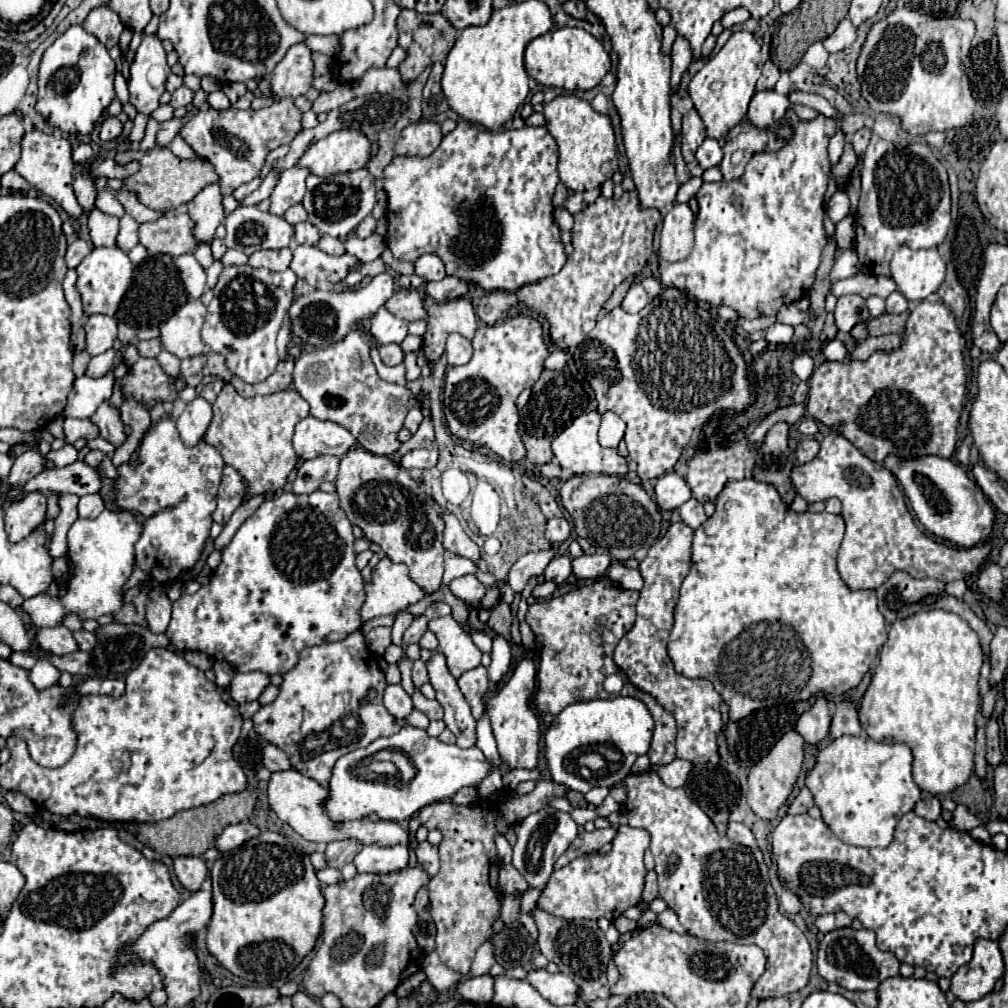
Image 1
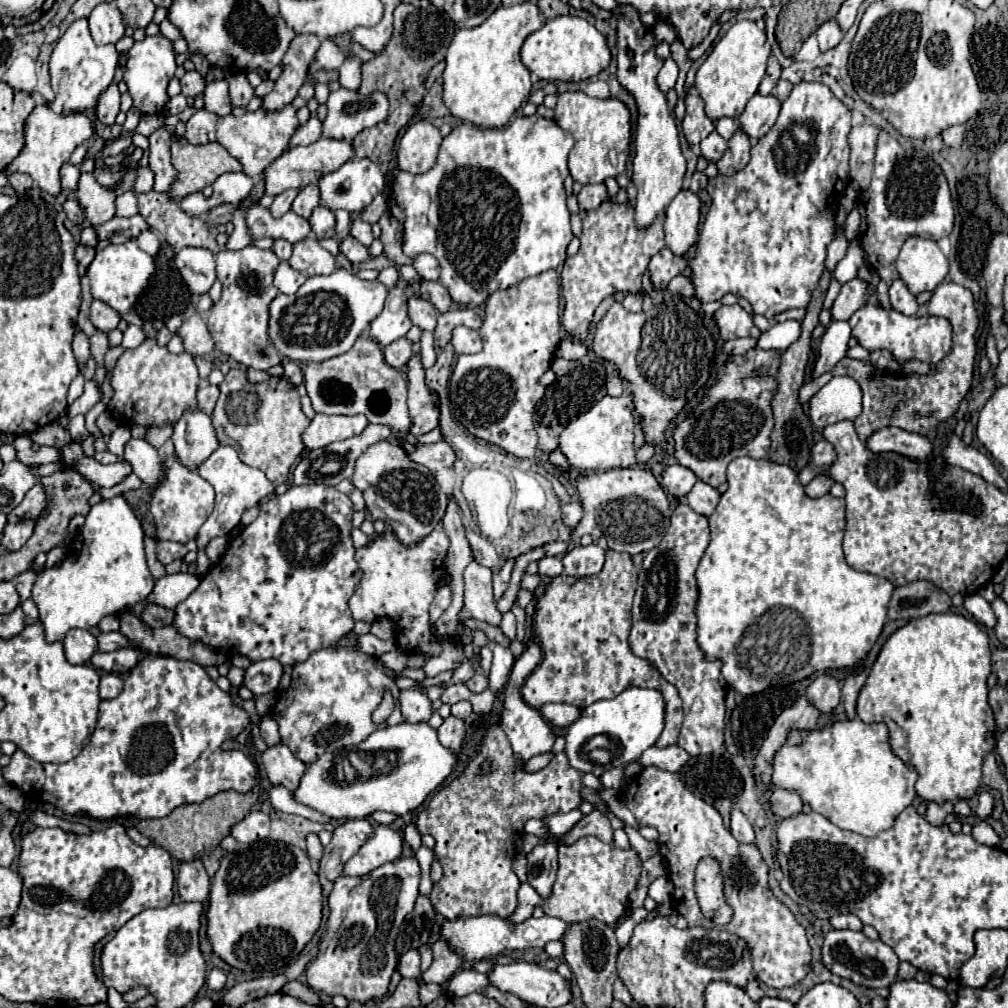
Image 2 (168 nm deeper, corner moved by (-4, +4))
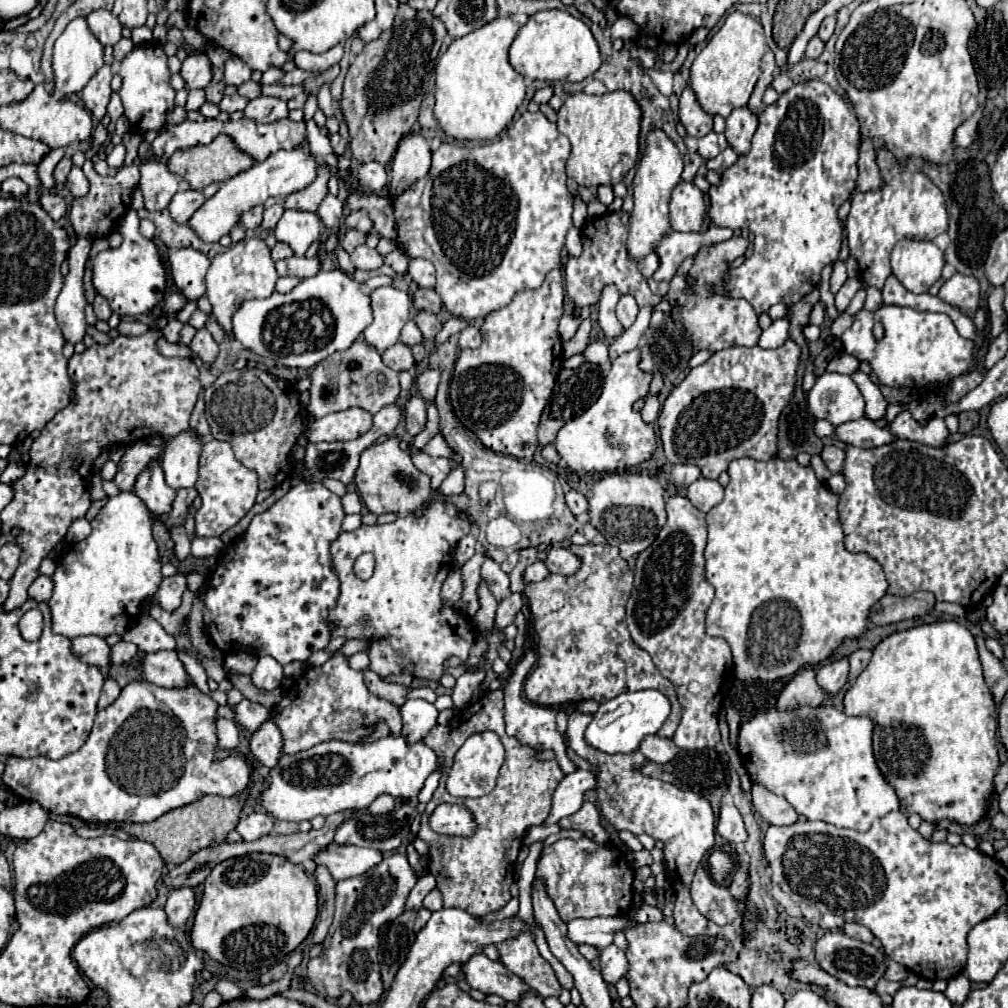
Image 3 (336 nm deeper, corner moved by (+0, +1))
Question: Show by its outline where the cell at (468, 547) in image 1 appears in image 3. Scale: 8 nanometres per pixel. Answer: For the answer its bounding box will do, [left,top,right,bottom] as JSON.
[482,557,510,601]

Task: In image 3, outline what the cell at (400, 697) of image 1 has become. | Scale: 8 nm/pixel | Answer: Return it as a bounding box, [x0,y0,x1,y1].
[402,699,438,741]

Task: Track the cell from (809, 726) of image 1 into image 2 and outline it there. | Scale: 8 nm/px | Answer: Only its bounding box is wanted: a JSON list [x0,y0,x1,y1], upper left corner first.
[806,674,842,712]

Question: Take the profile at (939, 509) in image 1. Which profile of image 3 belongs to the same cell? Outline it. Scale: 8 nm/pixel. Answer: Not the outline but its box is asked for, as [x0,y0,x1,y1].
[836,417,896,449]

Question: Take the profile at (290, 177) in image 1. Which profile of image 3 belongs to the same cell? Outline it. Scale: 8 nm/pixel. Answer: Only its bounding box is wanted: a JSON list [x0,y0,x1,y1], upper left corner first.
[262,201,284,231]

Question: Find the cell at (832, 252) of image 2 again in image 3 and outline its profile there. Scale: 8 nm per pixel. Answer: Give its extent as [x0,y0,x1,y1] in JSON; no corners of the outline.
[830,261,846,293]

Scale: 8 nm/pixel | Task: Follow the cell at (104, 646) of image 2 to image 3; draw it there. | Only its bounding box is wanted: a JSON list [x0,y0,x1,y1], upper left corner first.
[110,641,136,665]

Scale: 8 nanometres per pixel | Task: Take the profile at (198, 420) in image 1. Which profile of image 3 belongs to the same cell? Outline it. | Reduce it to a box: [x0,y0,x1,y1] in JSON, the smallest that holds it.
[160,429,204,489]

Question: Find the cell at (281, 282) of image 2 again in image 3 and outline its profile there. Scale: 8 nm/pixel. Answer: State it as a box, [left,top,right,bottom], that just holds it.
[276,277,300,293]

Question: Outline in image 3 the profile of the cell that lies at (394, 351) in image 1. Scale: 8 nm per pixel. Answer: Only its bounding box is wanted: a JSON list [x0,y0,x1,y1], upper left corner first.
[382,343,414,371]

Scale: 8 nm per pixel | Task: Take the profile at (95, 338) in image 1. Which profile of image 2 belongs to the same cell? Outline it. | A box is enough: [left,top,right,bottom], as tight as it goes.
[90,300,120,332]

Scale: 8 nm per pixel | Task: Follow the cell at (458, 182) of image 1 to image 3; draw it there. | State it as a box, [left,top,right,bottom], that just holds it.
[392,111,572,321]

